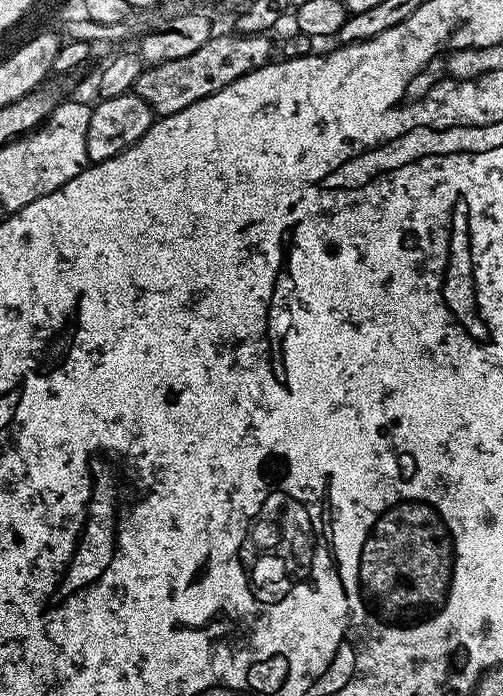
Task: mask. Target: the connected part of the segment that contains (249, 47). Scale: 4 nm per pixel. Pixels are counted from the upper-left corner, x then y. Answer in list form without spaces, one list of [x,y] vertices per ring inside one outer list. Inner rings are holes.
[[[263,33],[235,35],[213,34],[206,42],[206,46],[202,46],[202,50],[194,50],[194,54],[186,58],[145,67],[136,80],[134,95],[142,98],[142,102],[146,102],[146,106],[150,106],[157,117],[178,114],[178,110],[194,106],[194,102],[222,90],[230,82],[260,69],[271,61],[272,44],[267,35]]]

